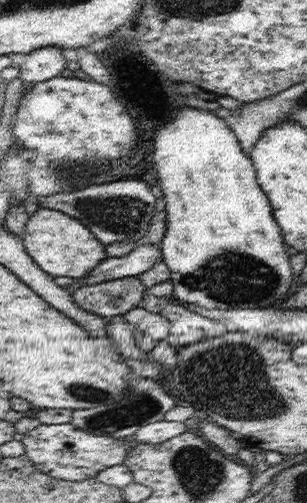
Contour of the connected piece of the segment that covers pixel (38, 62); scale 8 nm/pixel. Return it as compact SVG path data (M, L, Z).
M41 47L20 58L20 77L30 87L60 76L66 65L67 55L62 54L62 47Z

